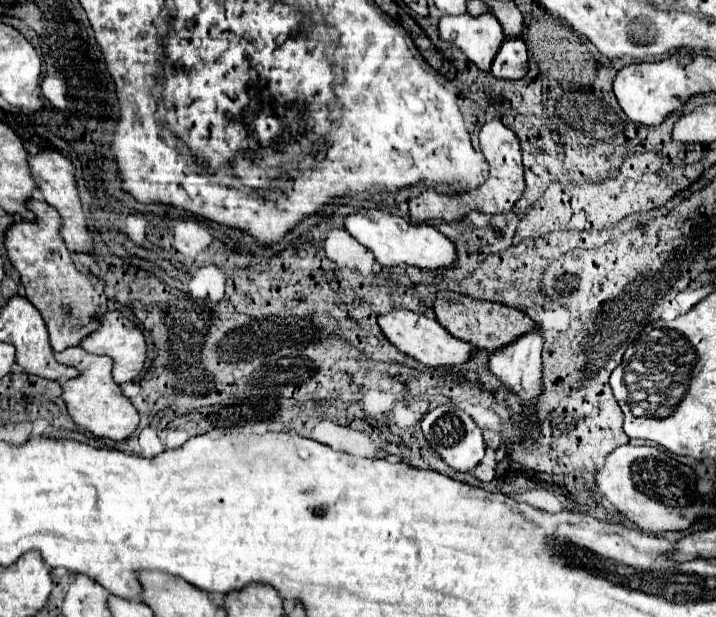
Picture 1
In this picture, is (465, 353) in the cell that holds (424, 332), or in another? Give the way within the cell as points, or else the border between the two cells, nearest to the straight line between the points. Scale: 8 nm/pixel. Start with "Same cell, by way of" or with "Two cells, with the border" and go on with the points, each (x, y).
Same cell, by way of (445, 346)

